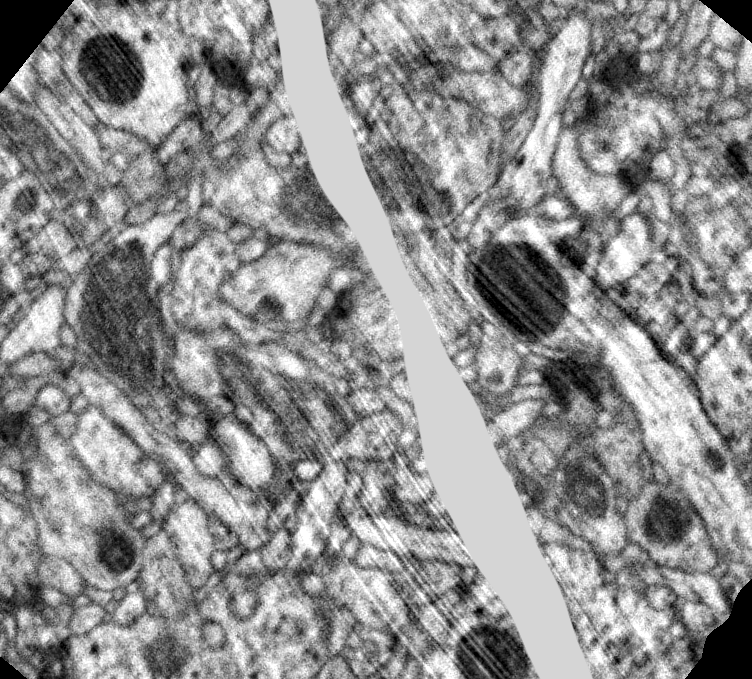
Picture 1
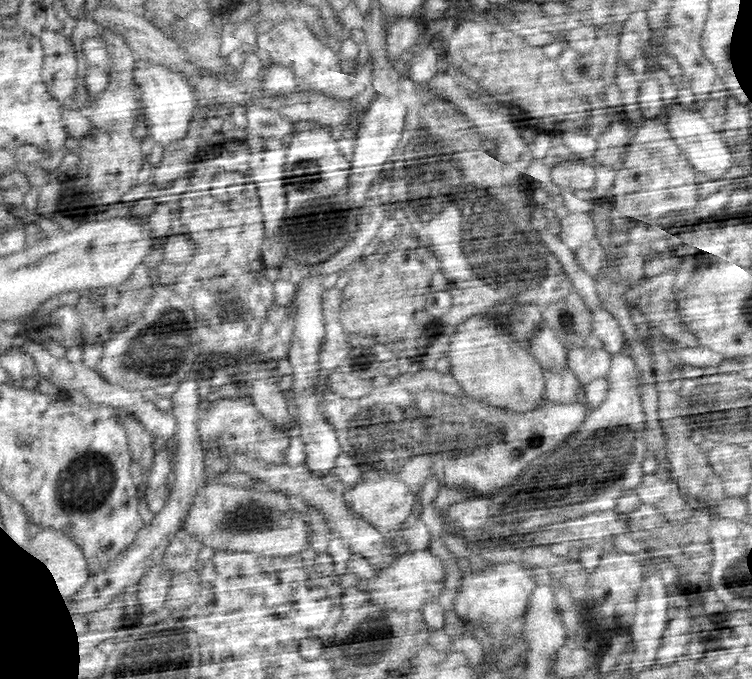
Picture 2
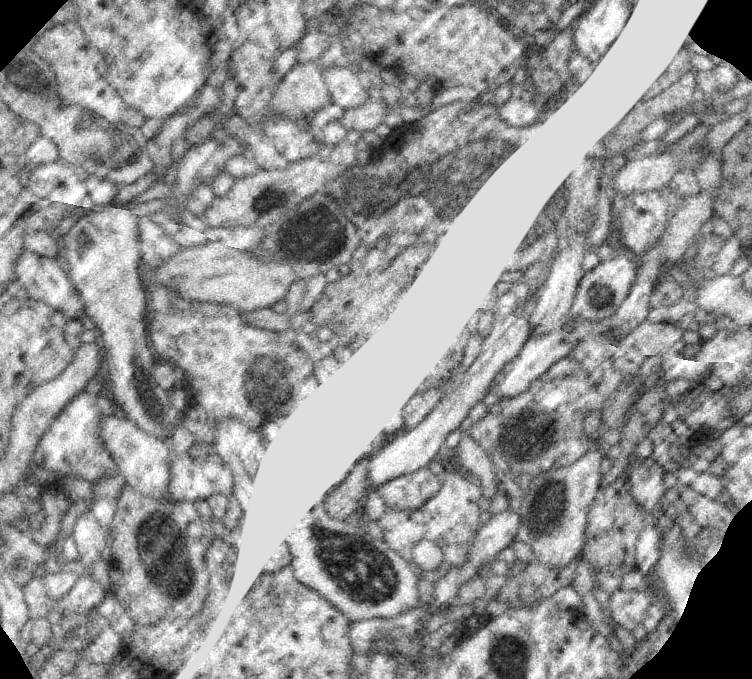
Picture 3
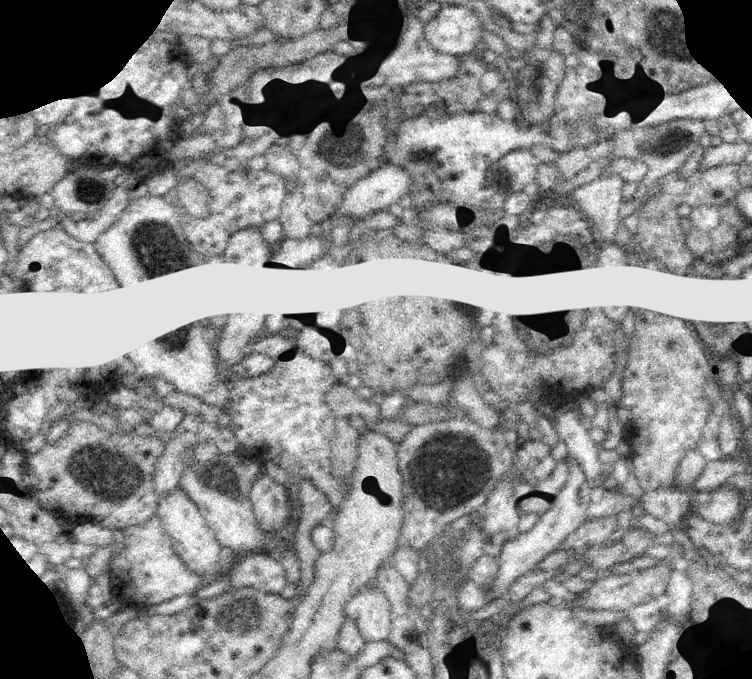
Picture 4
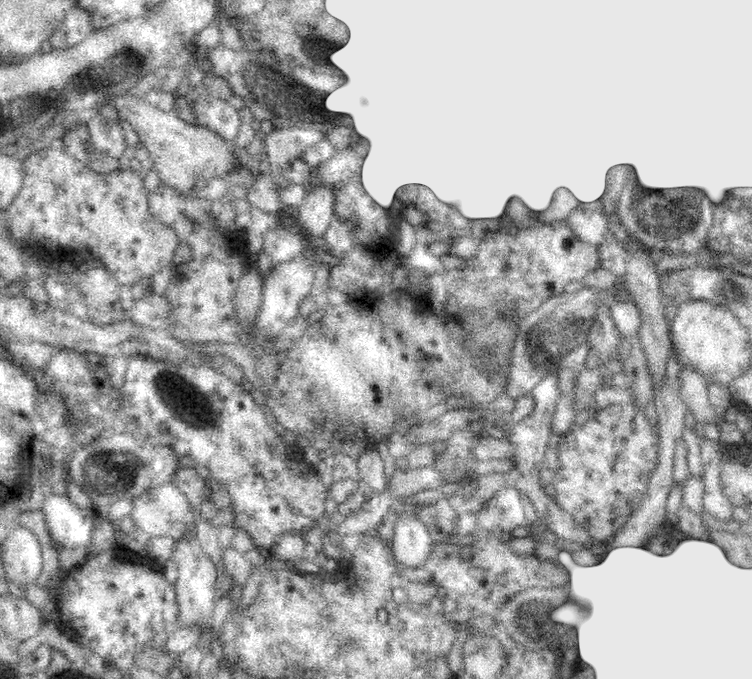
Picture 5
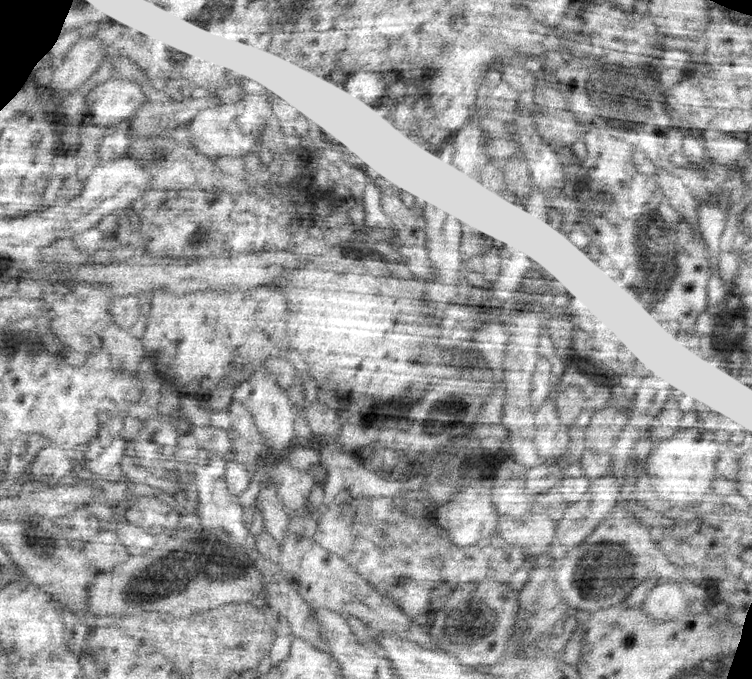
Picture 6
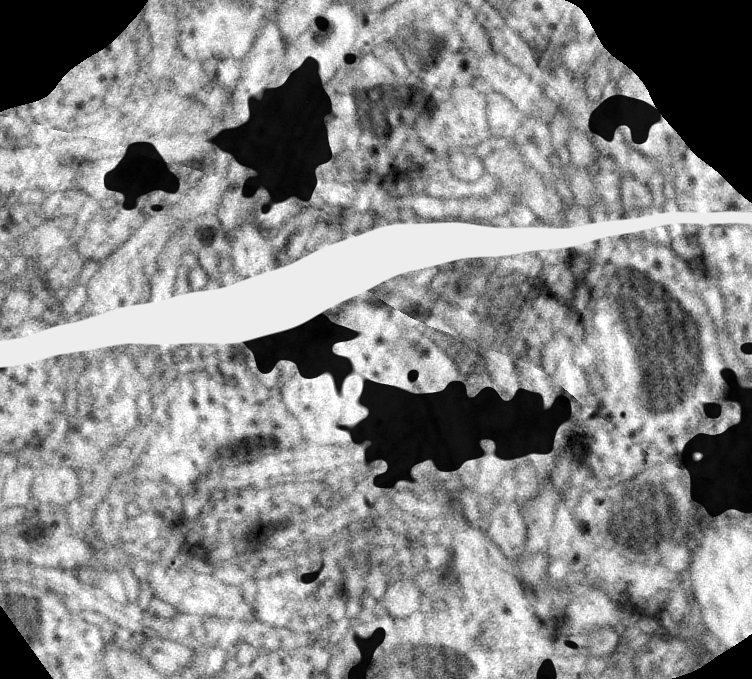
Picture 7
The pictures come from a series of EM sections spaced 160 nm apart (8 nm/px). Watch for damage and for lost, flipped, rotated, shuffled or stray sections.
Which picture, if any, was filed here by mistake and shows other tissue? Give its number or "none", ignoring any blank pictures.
none

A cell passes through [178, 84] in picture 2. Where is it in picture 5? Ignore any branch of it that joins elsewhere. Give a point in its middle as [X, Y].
[164, 511]

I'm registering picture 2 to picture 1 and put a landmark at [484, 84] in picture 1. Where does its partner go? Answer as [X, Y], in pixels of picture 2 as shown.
[449, 84]

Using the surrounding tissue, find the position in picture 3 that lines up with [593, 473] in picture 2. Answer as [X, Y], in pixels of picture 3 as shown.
[100, 265]

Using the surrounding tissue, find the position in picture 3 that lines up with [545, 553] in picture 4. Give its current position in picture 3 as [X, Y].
[254, 111]

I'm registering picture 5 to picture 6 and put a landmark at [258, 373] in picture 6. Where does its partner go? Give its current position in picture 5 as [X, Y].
[276, 290]

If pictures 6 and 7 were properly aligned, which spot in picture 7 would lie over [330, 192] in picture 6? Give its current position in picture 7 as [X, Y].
[368, 520]

